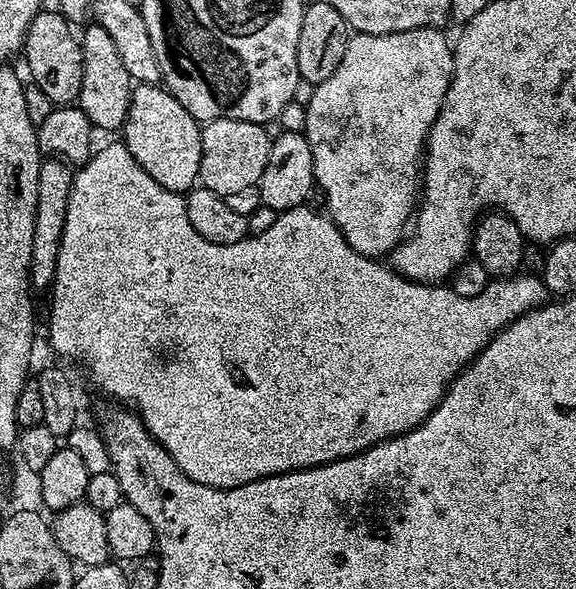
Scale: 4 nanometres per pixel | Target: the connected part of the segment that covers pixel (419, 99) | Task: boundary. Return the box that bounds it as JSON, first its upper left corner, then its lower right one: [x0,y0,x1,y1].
[304,26,454,259]

